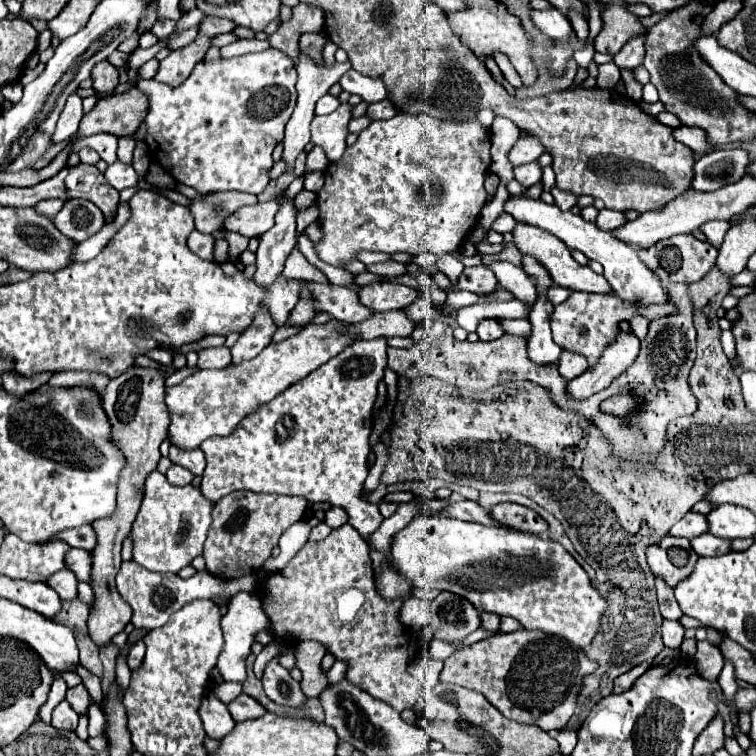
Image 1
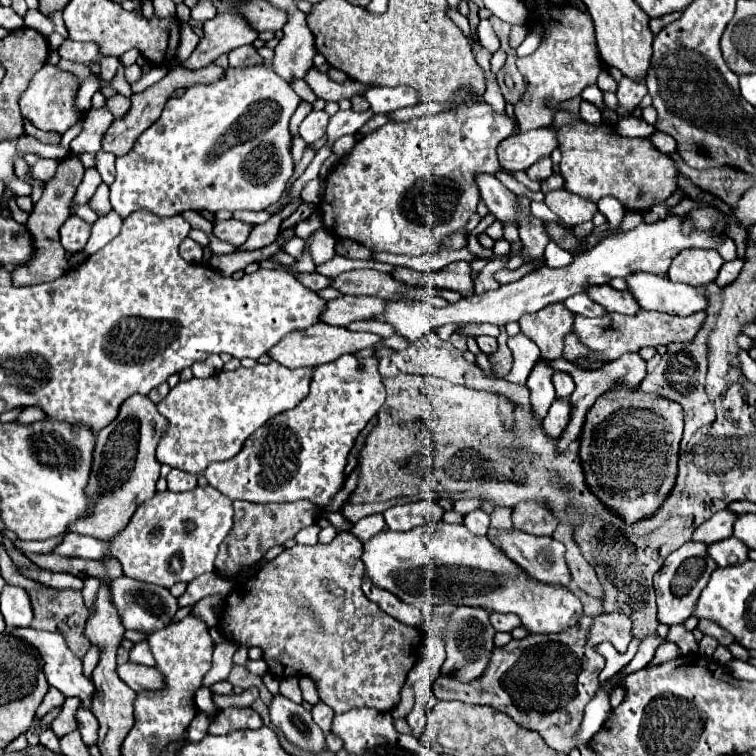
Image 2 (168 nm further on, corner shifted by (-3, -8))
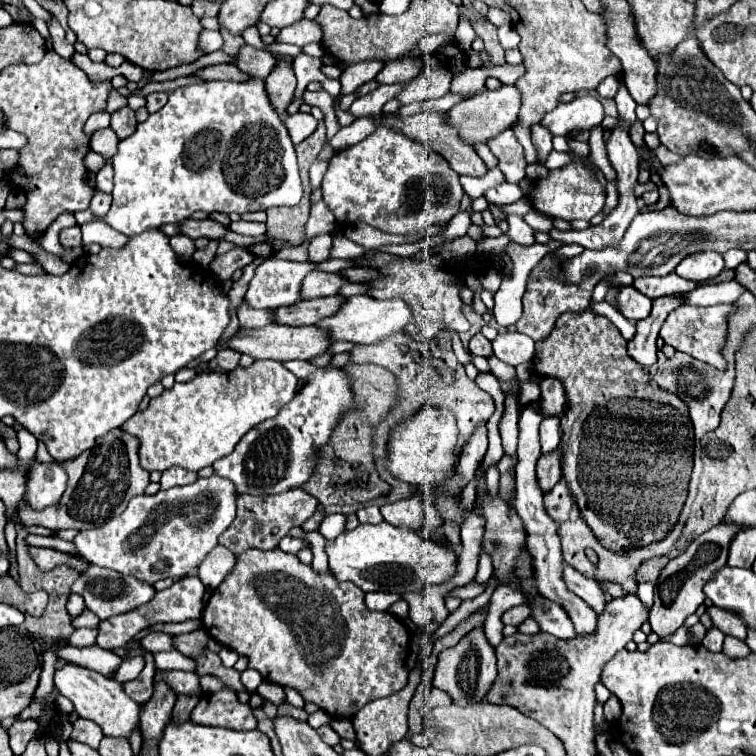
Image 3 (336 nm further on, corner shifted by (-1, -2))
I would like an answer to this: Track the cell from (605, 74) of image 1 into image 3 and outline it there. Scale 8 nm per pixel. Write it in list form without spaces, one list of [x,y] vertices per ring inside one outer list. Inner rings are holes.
[[[607,76],[607,78],[597,86],[597,92],[599,92],[599,96],[603,96],[603,98],[613,98],[613,96],[617,94],[617,88],[619,88],[617,76]]]

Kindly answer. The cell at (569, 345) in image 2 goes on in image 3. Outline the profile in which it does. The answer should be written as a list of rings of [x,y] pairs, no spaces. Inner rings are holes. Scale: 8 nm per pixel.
[[[585,310],[579,314],[563,314],[551,338],[535,344],[533,358],[533,372],[559,378],[565,386],[567,410],[561,416],[563,480],[573,490],[581,516],[593,534],[613,552],[657,542],[673,528],[687,498],[693,468],[693,426],[685,402],[671,392],[657,386],[653,388],[647,370],[627,356],[625,346],[627,340],[611,320]],[[623,398],[653,400],[653,408],[621,408],[619,400]]]

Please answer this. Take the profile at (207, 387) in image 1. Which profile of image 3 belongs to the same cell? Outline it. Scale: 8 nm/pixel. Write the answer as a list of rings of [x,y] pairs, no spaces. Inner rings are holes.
[[[255,360],[249,368],[237,366],[231,372],[201,372],[189,382],[175,382],[173,388],[163,390],[161,396],[151,400],[147,410],[133,414],[123,424],[123,428],[141,440],[139,458],[141,458],[141,466],[145,470],[163,472],[171,466],[181,466],[185,470],[197,472],[205,466],[211,466],[217,458],[231,454],[233,448],[237,446],[237,442],[253,426],[257,426],[259,422],[267,420],[267,418],[277,416],[279,410],[295,398],[297,382],[299,382],[299,378],[275,360]]]

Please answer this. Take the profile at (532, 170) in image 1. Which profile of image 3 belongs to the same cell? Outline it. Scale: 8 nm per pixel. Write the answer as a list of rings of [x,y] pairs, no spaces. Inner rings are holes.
[[[535,124],[531,128],[531,136],[533,136],[533,146],[537,150],[537,162],[543,164],[547,154],[551,154],[551,150],[553,150],[553,146],[551,146],[551,138],[553,136],[543,126],[539,126],[539,124]]]

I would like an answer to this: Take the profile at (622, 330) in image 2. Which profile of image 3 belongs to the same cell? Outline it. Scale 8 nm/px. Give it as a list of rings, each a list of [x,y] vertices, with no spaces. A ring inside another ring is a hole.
[[[729,304],[707,306],[707,308],[679,306],[663,322],[663,328],[661,328],[659,336],[665,340],[665,344],[673,346],[675,350],[691,354],[693,358],[697,358],[701,362],[707,362],[707,364],[723,370],[725,368],[725,360],[721,356],[721,346],[723,346],[725,336],[727,336],[727,314],[729,312],[731,312]]]

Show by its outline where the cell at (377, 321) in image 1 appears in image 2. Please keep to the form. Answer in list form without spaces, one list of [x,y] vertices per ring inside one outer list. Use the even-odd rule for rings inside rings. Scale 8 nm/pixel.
[[[323,322],[313,324],[311,328],[299,330],[299,332],[289,332],[289,336],[285,336],[285,340],[279,340],[269,352],[267,356],[287,368],[303,368],[303,366],[317,366],[317,364],[327,364],[337,360],[343,354],[353,354],[361,348],[371,348],[381,340],[381,336],[371,334],[371,332],[351,332],[347,328],[341,326],[329,326]]]

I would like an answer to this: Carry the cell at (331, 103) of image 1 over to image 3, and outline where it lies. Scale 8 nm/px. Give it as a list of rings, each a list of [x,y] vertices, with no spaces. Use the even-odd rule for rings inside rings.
[[[297,112],[297,114],[285,118],[285,126],[287,126],[289,134],[291,134],[293,144],[299,144],[307,136],[311,136],[313,130],[317,128],[317,124],[319,124],[319,120],[315,120],[311,114],[303,114],[303,112]]]

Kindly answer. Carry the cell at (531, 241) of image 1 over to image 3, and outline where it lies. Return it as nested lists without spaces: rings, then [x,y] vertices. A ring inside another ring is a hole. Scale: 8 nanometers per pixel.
[[[623,286],[617,292],[617,308],[627,320],[637,322],[637,320],[647,318],[647,314],[651,312],[651,298],[641,294],[633,286]]]

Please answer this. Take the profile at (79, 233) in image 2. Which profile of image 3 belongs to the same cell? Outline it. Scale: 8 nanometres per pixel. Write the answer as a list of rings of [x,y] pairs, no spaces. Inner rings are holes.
[[[75,224],[75,226],[71,226],[71,228],[61,230],[61,234],[59,234],[59,242],[61,242],[65,248],[81,246],[81,226]]]

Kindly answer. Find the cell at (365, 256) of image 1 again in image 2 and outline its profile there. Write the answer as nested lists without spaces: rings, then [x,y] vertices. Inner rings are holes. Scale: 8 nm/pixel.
[[[325,228],[313,232],[309,236],[307,244],[309,244],[309,250],[311,250],[311,256],[313,256],[315,264],[323,264],[323,262],[327,262],[327,260],[331,260],[335,256],[333,234],[329,234]]]

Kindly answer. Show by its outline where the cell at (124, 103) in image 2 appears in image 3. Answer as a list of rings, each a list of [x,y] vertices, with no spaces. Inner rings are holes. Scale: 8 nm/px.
[[[123,106],[111,114],[111,128],[121,140],[127,138],[131,132],[135,132],[135,126],[137,126],[135,112],[129,106]]]

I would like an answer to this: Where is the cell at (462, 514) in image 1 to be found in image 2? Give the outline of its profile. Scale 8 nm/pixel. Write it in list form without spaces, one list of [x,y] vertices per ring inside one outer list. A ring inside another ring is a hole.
[[[511,530],[497,532],[507,556],[527,570],[533,578],[547,584],[571,584],[571,572],[565,562],[565,546],[549,536],[533,536],[527,532]]]

